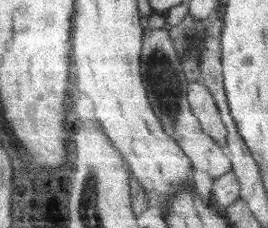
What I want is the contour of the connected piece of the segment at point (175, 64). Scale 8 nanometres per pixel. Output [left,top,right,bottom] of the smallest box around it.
[142,29,234,179]

